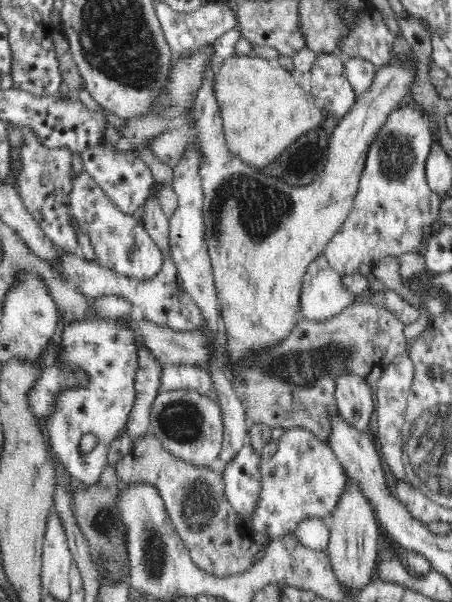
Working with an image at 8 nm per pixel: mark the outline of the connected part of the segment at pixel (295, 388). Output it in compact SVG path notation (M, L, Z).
M362 298L359 305L347 306L339 315L331 319L315 322L299 319L293 326L292 332L271 350L265 350L260 354L248 359L248 362L241 366L244 371L244 382L233 374L233 370L226 369L230 373L230 382L234 392L242 401L245 408L246 419L249 424L264 422L272 428L281 426L284 430L293 427L302 427L312 430L317 439L327 441L331 435L332 415L337 413L336 405L336 377L339 374L357 374L357 377L367 381L367 385L373 385L379 381L383 370L406 349L406 342L403 340L404 324L388 309L381 309L381 306L369 305L369 301Z

